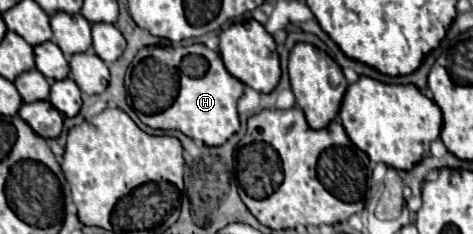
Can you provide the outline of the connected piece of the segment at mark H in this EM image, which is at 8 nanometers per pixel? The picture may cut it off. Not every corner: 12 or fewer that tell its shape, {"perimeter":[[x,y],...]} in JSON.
{"perimeter":[[205,44],[155,46],[179,70],[159,130],[221,146],[239,130],[245,84]]}

